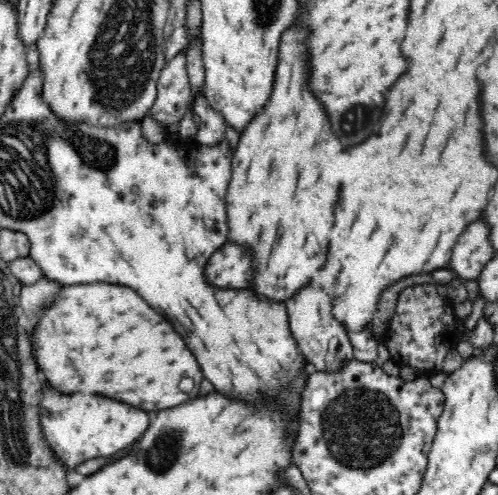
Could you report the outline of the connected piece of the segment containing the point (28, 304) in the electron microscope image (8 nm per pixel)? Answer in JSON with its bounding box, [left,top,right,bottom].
[20,277,64,323]

